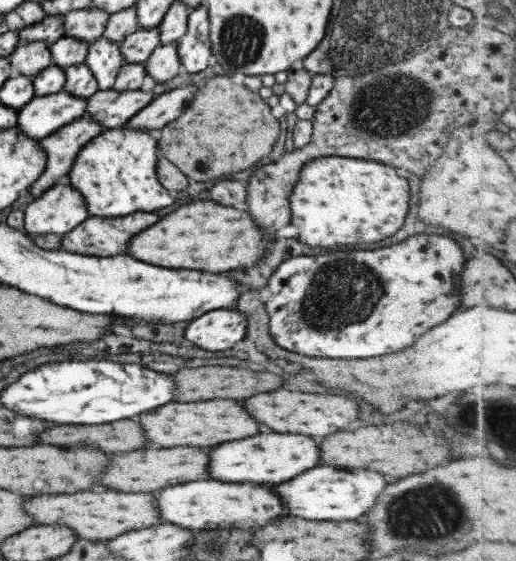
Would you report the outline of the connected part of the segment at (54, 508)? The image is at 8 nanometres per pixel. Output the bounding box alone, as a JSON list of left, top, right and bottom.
[24,491,158,541]

